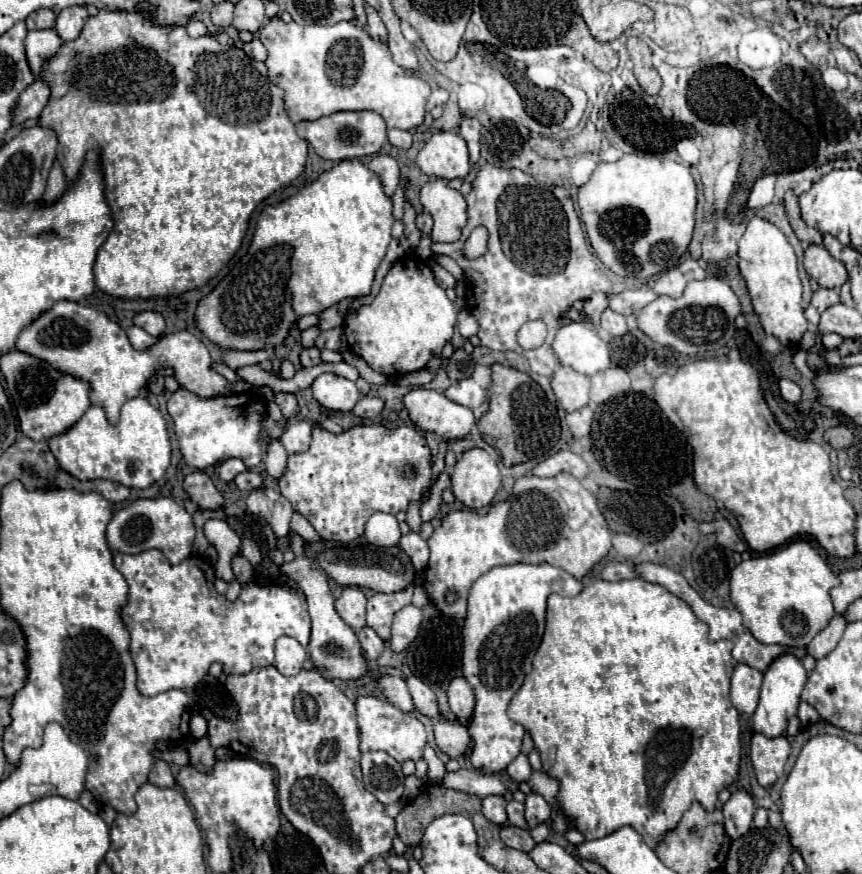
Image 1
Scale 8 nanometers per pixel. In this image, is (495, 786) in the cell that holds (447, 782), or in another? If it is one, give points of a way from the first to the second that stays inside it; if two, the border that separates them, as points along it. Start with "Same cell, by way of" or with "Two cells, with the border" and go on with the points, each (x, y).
Same cell, by way of (471, 779)

